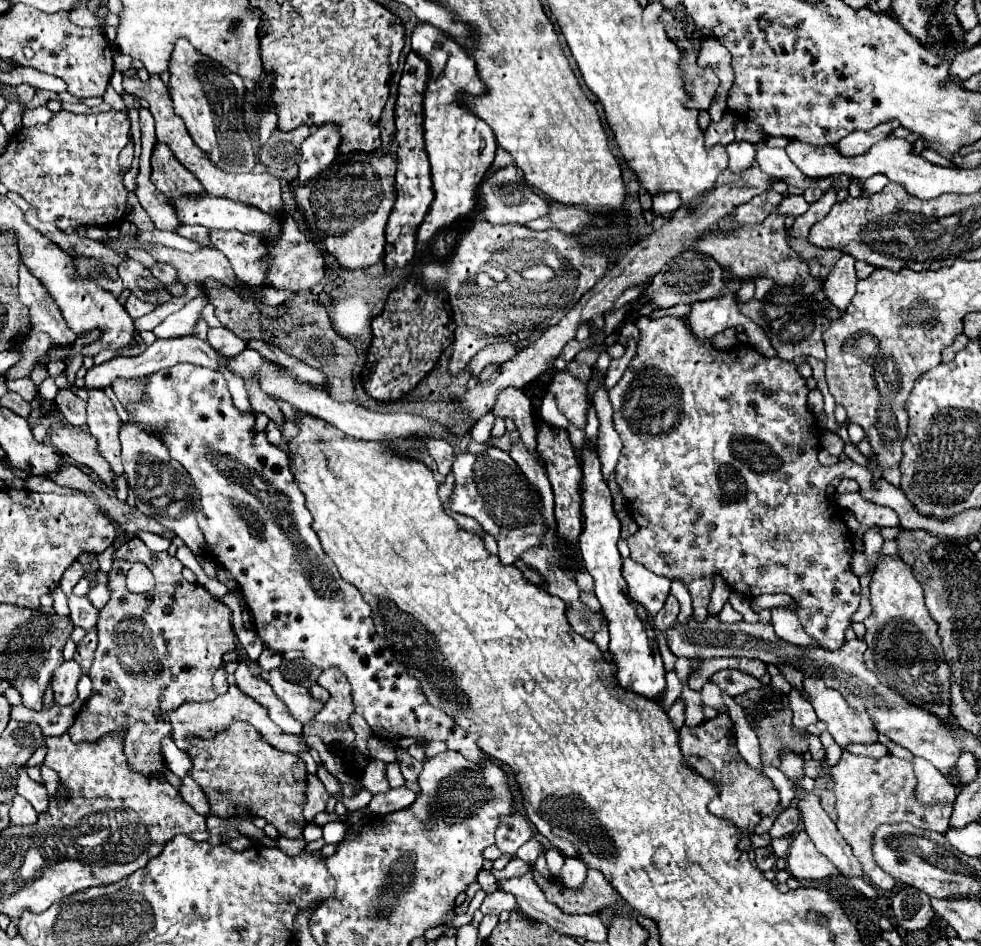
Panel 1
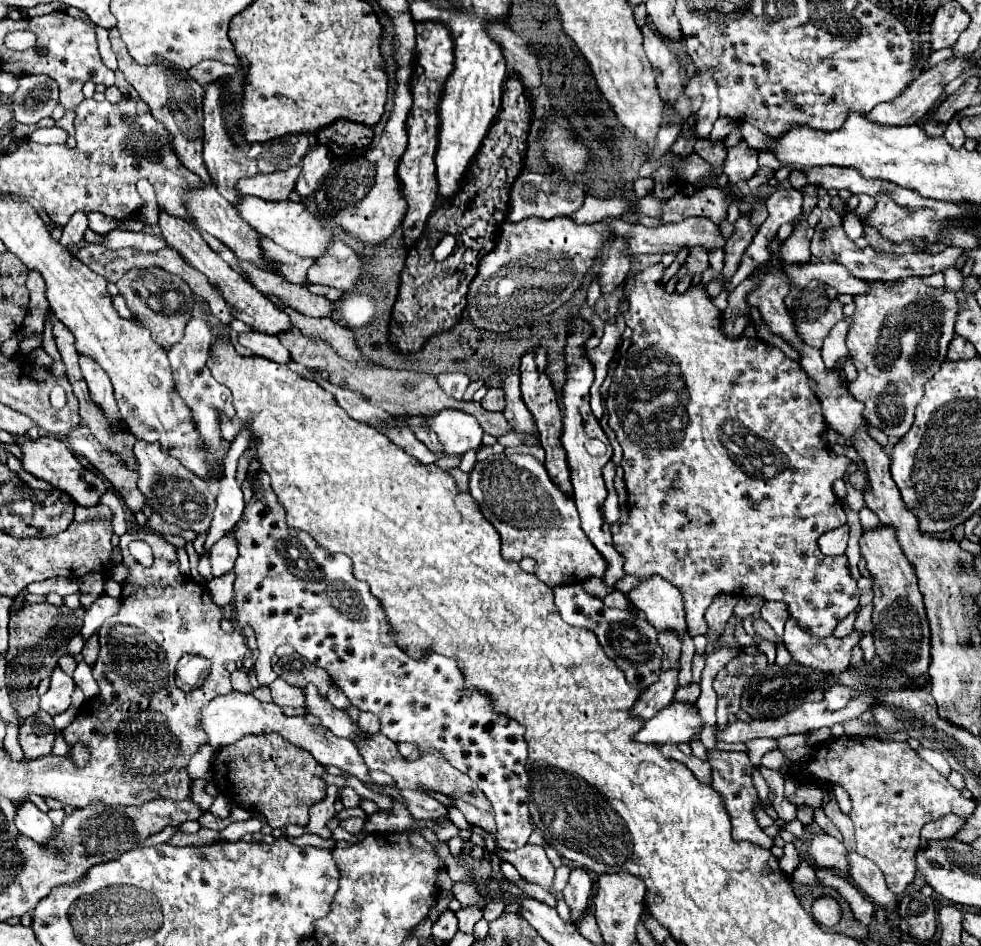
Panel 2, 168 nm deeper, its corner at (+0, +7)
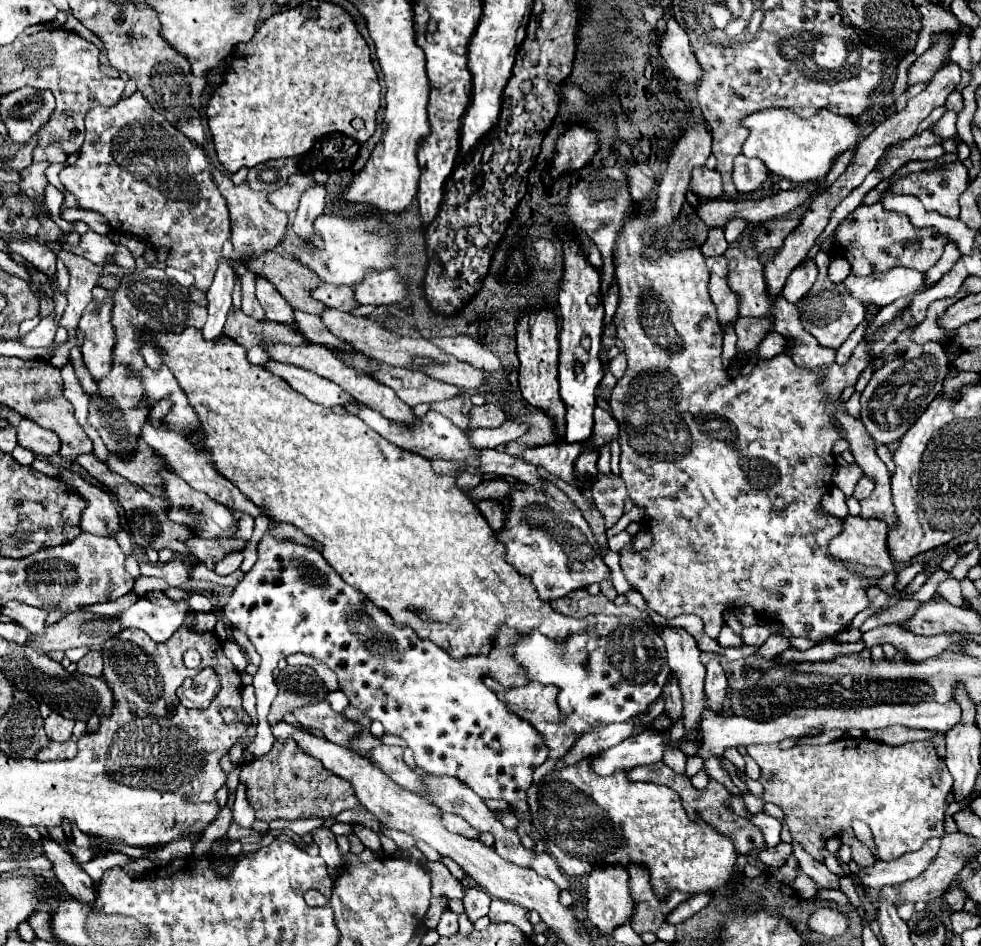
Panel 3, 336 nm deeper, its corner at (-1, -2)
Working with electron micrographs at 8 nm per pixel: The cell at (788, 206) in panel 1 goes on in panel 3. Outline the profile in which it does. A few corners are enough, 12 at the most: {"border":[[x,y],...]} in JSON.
{"border":[[726,326],[723,337],[722,364],[727,370],[737,354],[737,336]]}

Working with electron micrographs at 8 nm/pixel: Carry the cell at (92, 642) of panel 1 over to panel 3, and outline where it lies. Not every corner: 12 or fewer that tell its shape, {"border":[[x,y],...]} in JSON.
{"border":[[92,648],[78,672],[102,676],[102,652]]}

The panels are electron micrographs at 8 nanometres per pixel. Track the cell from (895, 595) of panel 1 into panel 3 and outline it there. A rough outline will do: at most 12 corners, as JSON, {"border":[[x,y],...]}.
{"border":[[848,514],[830,554],[894,572],[886,522]]}

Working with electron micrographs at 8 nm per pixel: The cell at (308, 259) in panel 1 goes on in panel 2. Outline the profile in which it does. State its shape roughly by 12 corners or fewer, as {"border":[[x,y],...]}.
{"border":[[333,241],[309,267],[307,281],[347,291],[361,255]]}

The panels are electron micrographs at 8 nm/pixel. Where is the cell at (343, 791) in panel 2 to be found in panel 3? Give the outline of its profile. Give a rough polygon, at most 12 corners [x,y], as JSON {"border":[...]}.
{"border":[[354,824],[360,842],[384,858],[384,850],[376,832],[362,824]]}

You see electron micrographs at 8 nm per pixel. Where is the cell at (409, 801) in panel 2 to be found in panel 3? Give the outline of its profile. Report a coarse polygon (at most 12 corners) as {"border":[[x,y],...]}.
{"border":[[442,814],[448,830],[478,840],[480,830],[472,828],[464,818]]}

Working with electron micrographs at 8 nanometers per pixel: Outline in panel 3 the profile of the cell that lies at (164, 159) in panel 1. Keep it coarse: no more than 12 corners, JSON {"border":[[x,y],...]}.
{"border":[[268,252],[246,264],[292,308],[316,316],[322,280],[298,260]]}

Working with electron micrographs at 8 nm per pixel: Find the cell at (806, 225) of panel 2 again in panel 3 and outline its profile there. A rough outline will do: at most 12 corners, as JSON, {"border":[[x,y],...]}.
{"border":[[814,262],[800,264],[782,290],[796,304],[816,282]]}

